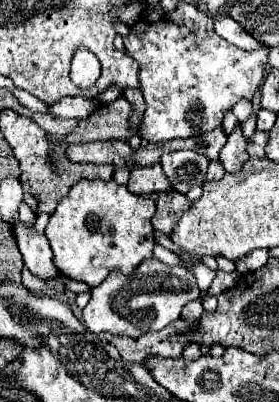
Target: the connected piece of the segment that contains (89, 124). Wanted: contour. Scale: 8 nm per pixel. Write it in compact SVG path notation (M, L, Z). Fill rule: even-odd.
M118 97L116 101L102 105L96 113L88 115L80 121L80 125L64 139L68 143L84 143L84 141L108 141L122 139L126 141L136 131L130 127L132 105L126 97Z

